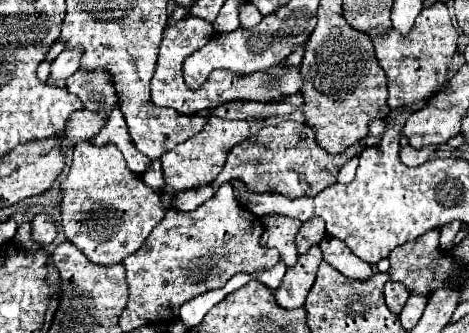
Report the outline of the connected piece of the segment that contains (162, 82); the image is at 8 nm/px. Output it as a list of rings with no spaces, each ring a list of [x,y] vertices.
[[[186,16],[174,28],[164,30],[160,52],[158,52],[158,64],[156,64],[156,72],[152,78],[152,98],[154,98],[156,106],[170,106],[170,108],[178,110],[180,114],[192,116],[192,114],[200,114],[206,110],[214,110],[216,106],[232,102],[232,100],[276,102],[284,96],[302,92],[304,82],[302,82],[300,68],[286,66],[286,60],[274,64],[270,70],[260,70],[260,72],[252,72],[252,74],[234,74],[225,69],[217,69],[208,76],[208,82],[204,82],[196,90],[190,90],[182,78],[182,62],[194,50],[202,48],[210,40],[212,32],[214,32],[212,24],[202,18],[196,18],[196,16]]]

